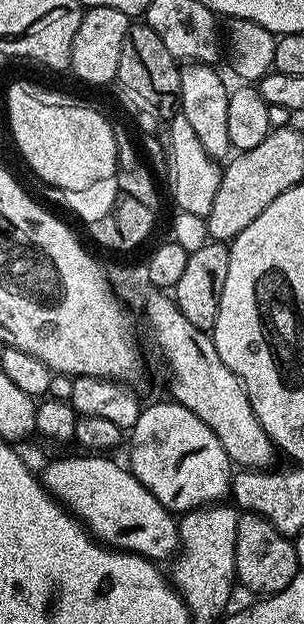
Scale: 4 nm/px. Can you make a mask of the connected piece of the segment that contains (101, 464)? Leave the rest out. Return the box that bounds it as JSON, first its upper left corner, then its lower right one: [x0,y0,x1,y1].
[40,452,180,560]

